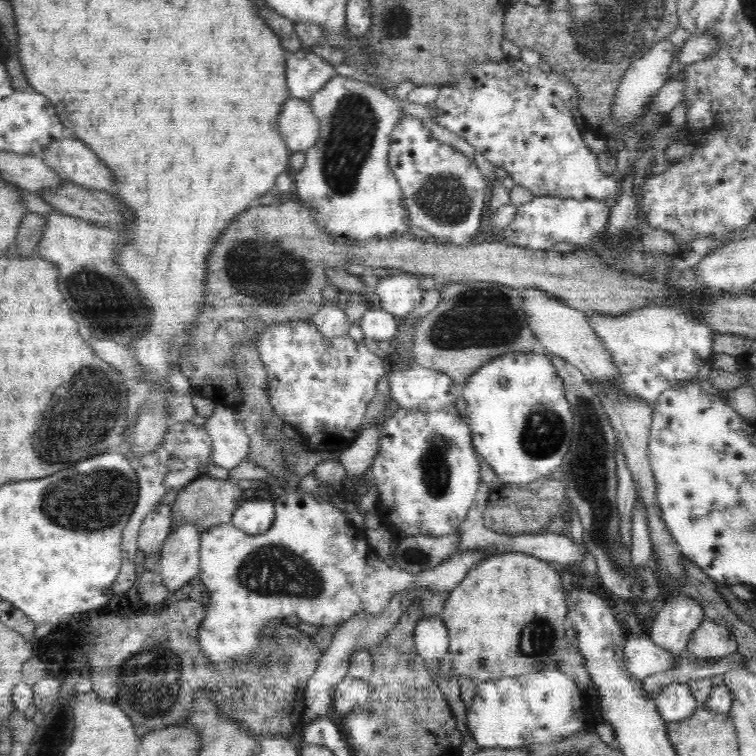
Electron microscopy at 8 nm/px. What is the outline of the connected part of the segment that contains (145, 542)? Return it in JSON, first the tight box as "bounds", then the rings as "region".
{"bounds":[137,504,172,556],"region":[[[154,504],[154,507],[142,520],[139,528],[137,547],[145,556],[161,552],[162,545],[172,525],[171,507]]]}

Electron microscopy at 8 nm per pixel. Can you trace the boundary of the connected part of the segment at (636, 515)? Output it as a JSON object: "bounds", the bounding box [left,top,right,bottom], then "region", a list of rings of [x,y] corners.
{"bounds":[631,496,654,568],"region":[[[637,496],[632,512],[631,559],[634,568],[644,568],[654,562],[651,540],[647,525],[647,510],[641,498]]]}

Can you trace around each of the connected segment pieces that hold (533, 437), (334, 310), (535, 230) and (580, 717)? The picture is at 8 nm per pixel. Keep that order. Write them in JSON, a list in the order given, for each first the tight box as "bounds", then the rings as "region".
[{"bounds":[462,350,573,485],"region":[[[541,350],[536,353],[509,353],[488,360],[462,386],[466,401],[471,443],[479,458],[498,476],[501,485],[530,484],[558,471],[563,464],[573,436],[573,414],[564,395],[564,384],[556,368]]]},{"bounds":[313,300,350,339],"region":[[[324,300],[322,308],[313,316],[314,326],[320,335],[326,339],[336,339],[345,336],[350,329],[350,320],[342,309],[343,300]]]},{"bounds":[504,196,612,250],"region":[[[535,196],[517,207],[514,220],[505,228],[504,242],[534,250],[552,250],[558,242],[572,243],[577,249],[590,247],[612,213],[602,200]]]},{"bounds":[466,668,586,749],"region":[[[557,668],[542,669],[538,672],[518,676],[504,677],[477,684],[477,693],[470,708],[467,708],[466,726],[480,749],[518,748],[530,744],[560,742],[586,727],[582,699],[576,680]]]}]

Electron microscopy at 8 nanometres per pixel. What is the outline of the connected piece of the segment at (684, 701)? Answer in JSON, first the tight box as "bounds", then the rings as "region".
{"bounds":[654,682,699,723],"region":[[[672,682],[662,687],[654,699],[657,711],[666,723],[690,718],[699,706],[687,683]]]}

